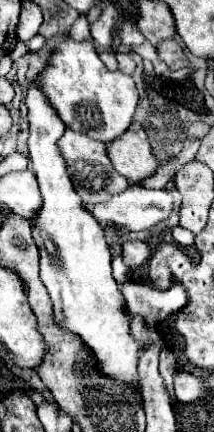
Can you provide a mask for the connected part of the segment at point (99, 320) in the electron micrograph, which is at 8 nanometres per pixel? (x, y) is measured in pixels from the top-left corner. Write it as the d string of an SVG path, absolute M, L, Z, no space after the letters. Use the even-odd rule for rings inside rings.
M41 74L27 86L27 120L29 120L29 158L35 170L35 176L39 180L39 188L43 194L43 208L33 224L33 240L41 252L41 280L47 286L47 292L53 302L53 312L55 320L59 326L67 328L69 332L75 332L87 346L99 356L99 368L105 368L107 376L113 380L123 380L125 384L131 384L135 390L139 390L137 382L137 358L139 358L139 346L135 340L129 336L129 320L125 316L125 300L121 296L121 290L117 282L111 276L111 254L109 254L109 244L105 240L105 230L101 224L83 210L81 198L77 196L73 182L67 172L67 162L57 146L57 140L65 134L67 126L55 112L55 108L49 104L45 92L41 90Z

